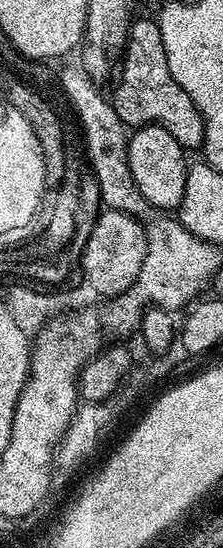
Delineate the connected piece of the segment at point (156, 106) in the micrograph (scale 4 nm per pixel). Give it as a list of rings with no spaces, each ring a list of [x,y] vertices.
[[[152,17],[141,18],[129,27],[129,40],[125,43],[121,62],[121,75],[117,78],[117,87],[111,93],[111,101],[119,120],[123,120],[126,127],[136,128],[139,126],[162,126],[179,140],[179,144],[184,146],[186,151],[193,152],[193,149],[200,147],[205,141],[205,125],[201,119],[199,108],[195,106],[195,100],[179,88],[175,82],[175,76],[171,76],[171,68],[167,68],[167,56],[163,52],[163,36],[159,32],[156,21]]]

